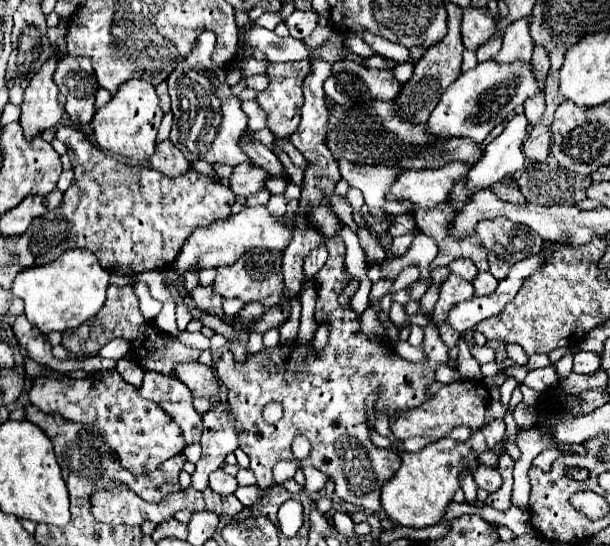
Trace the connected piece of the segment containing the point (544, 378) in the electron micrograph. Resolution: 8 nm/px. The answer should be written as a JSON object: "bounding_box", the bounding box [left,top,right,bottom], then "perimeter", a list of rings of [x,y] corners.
{"bounding_box":[523,366,559,392],"perimeter":[[[547,366],[547,368],[539,368],[539,370],[531,370],[527,374],[527,378],[523,380],[525,386],[537,390],[537,392],[549,392],[553,388],[557,388],[559,384],[559,376],[555,372],[553,366]]]}

